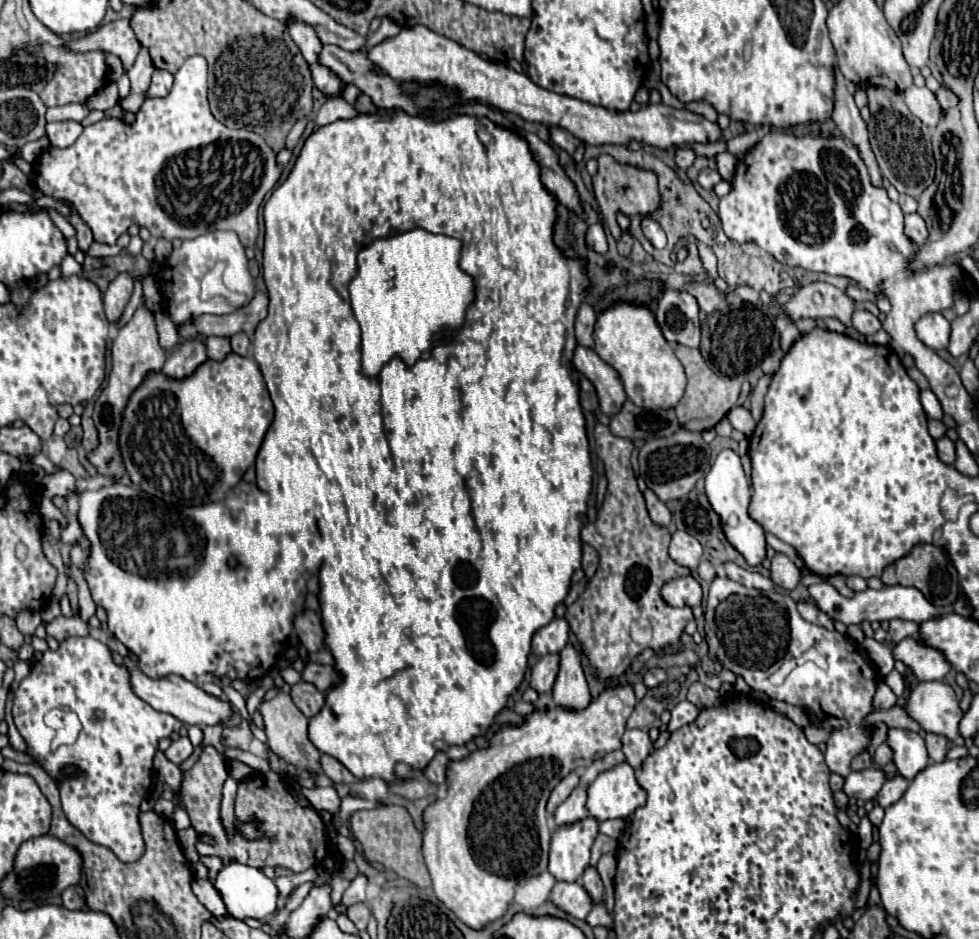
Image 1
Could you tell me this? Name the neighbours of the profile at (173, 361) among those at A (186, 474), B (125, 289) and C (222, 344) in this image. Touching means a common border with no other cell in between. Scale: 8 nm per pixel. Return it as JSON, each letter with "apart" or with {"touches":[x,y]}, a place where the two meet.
{"A":{"touches":[184,376]},"B":"apart","C":{"touches":[206,347]}}

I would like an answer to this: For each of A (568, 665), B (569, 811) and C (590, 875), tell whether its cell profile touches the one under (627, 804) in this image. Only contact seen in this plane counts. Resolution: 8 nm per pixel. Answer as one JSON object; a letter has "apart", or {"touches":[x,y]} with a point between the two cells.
{"A":"apart","B":{"touches":[586,801]},"C":"apart"}

